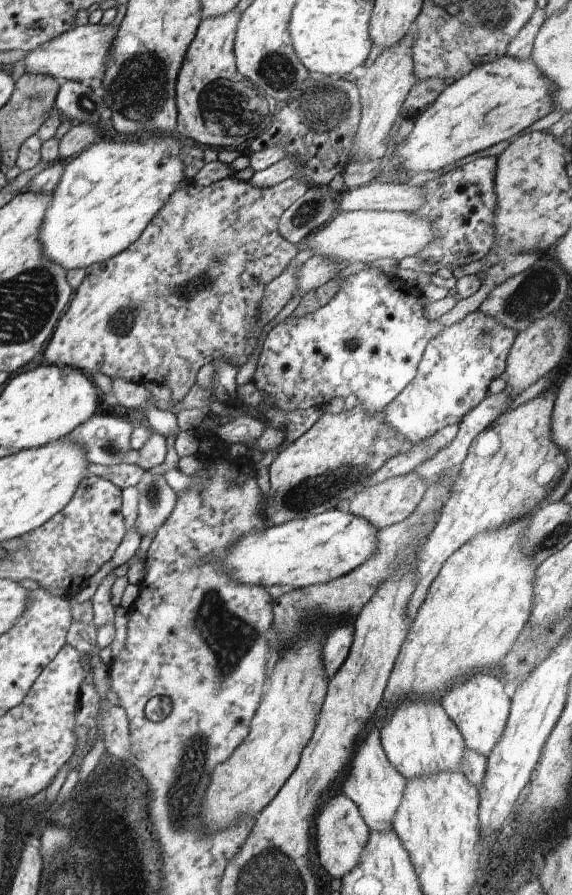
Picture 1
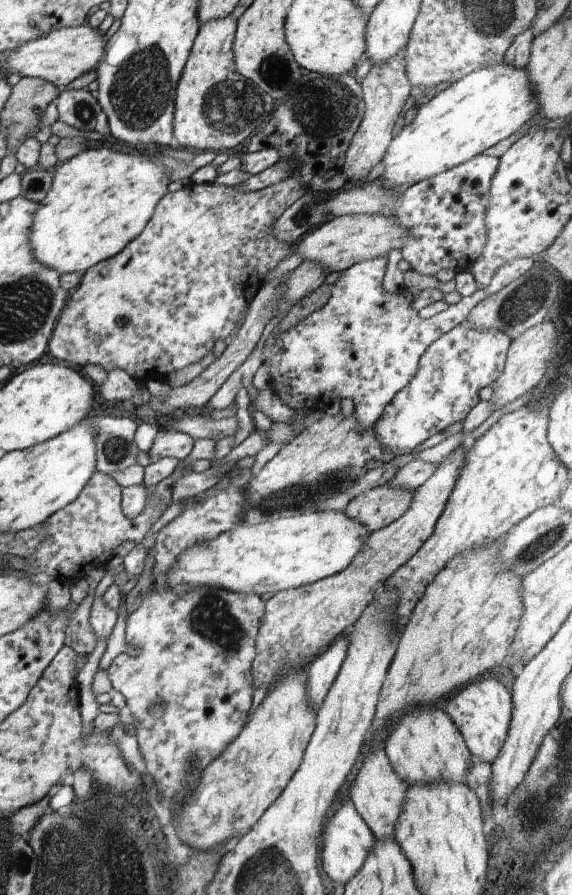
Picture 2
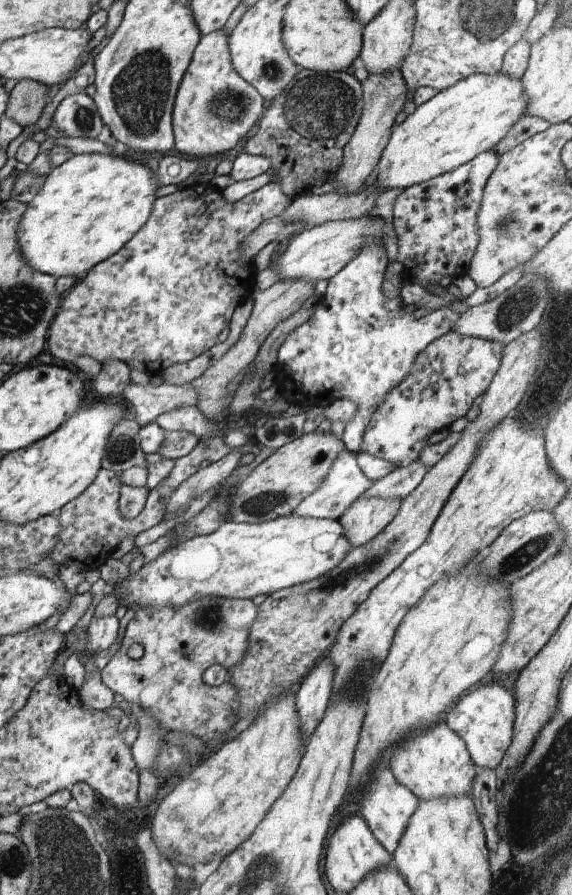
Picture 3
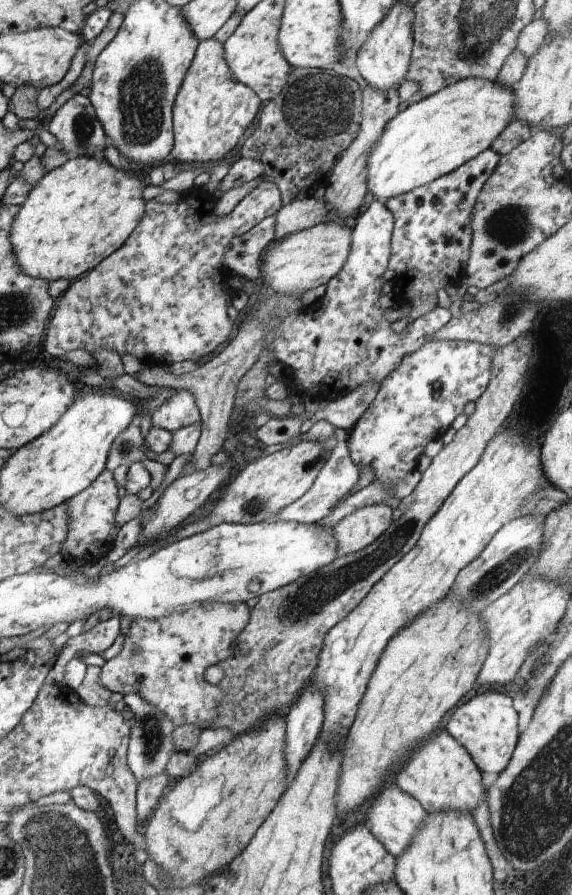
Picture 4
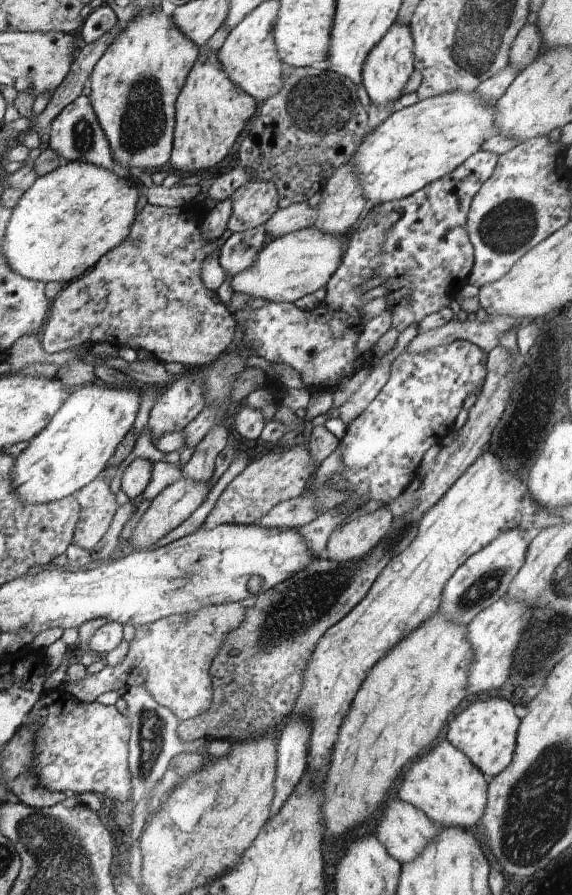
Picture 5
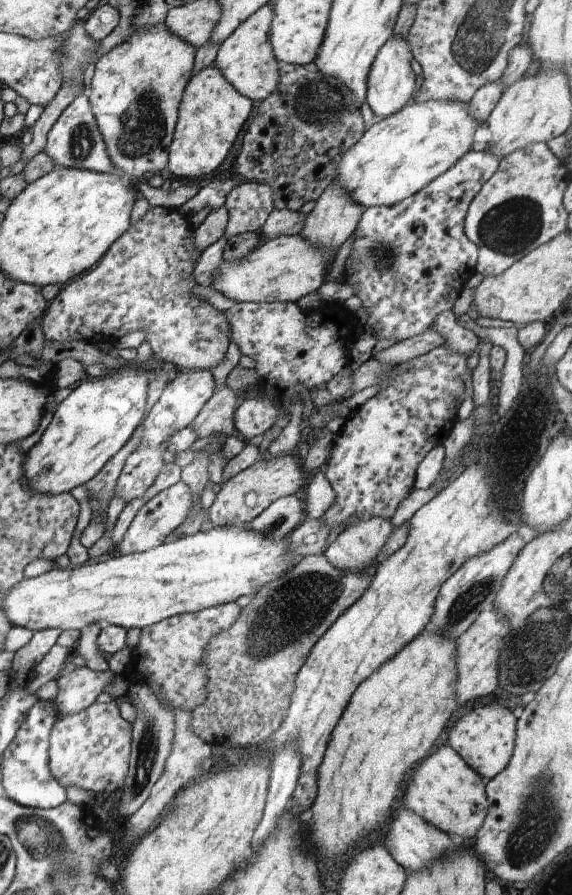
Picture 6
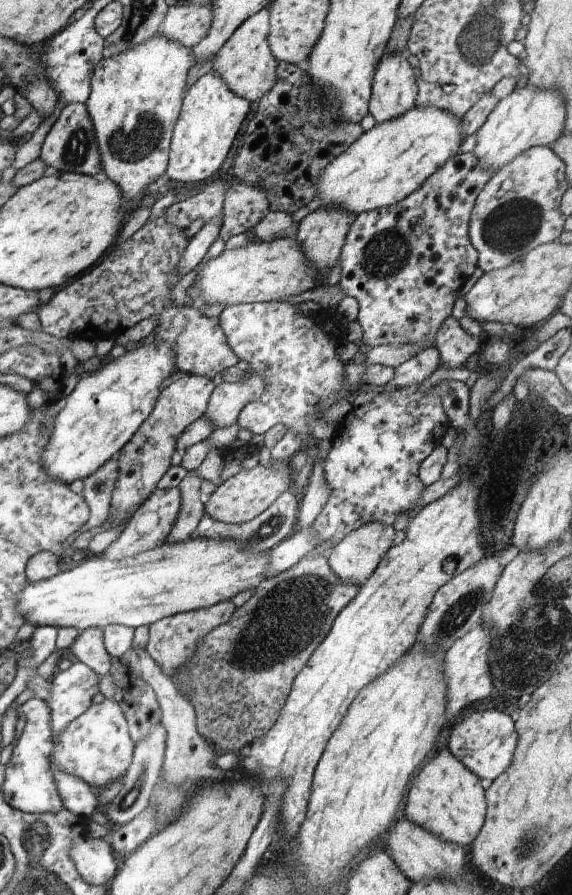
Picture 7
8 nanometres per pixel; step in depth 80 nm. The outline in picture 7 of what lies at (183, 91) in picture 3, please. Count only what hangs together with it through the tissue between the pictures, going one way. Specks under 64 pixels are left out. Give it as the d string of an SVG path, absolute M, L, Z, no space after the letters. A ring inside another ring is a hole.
M216 73L201 76L184 95L181 111L173 128L169 144L166 174L172 180L192 184L204 182L216 174L228 156L246 114L250 101L234 94Z

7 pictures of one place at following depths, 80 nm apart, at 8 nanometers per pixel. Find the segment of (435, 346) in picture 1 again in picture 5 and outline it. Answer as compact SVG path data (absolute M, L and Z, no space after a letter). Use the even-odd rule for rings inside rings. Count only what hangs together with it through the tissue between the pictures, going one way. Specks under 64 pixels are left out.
M454 341L424 352L402 351L392 363L389 379L378 396L366 407L366 410L348 426L340 441L343 452L343 476L336 479L338 490L355 486L355 492L341 509L356 505L360 508L368 500L389 502L402 494L411 480L417 476L424 453L433 444L442 445L446 435L453 430L455 418L463 409L468 394L478 394L487 377L487 352L470 341Z

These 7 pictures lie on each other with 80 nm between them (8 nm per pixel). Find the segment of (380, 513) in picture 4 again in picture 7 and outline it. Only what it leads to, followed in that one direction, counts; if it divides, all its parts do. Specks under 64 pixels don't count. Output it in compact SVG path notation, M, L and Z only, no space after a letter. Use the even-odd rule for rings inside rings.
M371 522L359 526L356 530L350 531L336 545L329 554L329 567L343 580L347 585L361 586L367 581L367 578L378 568L379 562L384 558L387 550L393 546L393 540L397 532L394 527L384 525L383 522Z

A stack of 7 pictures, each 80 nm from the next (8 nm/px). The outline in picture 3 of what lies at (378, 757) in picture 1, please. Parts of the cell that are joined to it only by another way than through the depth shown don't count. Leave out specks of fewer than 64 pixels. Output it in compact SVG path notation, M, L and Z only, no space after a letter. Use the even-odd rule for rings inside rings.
M384 766L372 772L370 780L364 786L364 796L360 800L359 814L370 827L372 834L380 841L380 844L390 855L396 850L397 842L401 840L409 818L417 809L417 796L399 783L390 767Z

